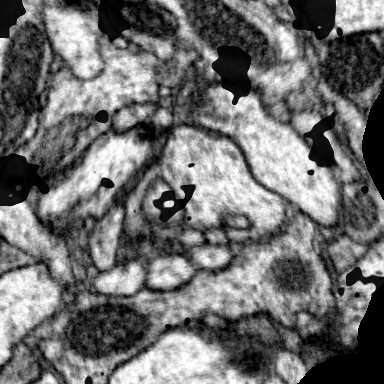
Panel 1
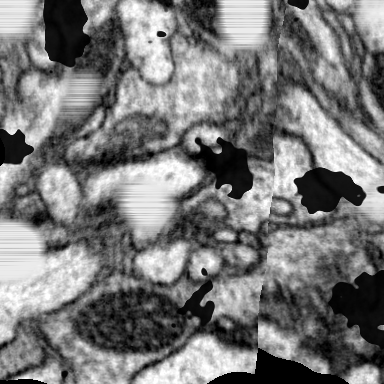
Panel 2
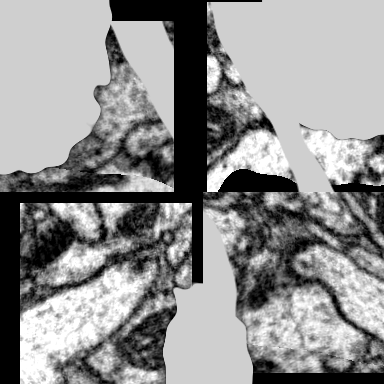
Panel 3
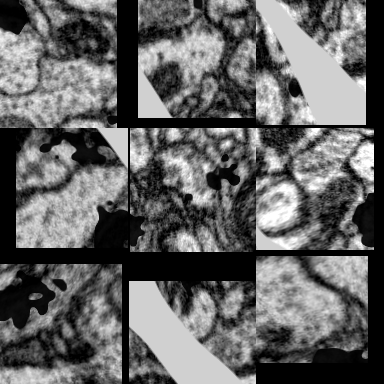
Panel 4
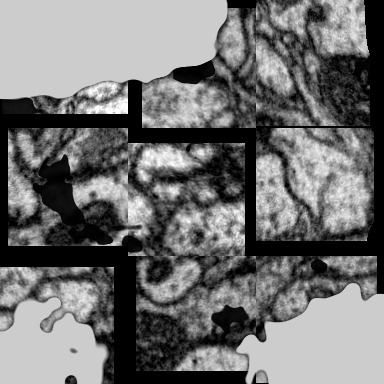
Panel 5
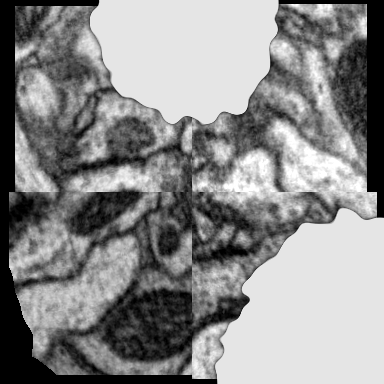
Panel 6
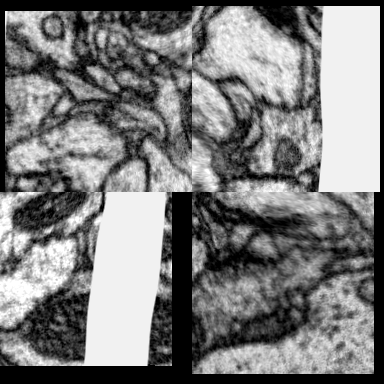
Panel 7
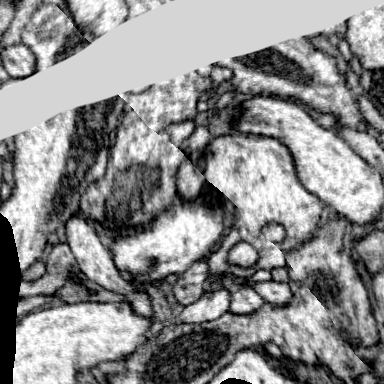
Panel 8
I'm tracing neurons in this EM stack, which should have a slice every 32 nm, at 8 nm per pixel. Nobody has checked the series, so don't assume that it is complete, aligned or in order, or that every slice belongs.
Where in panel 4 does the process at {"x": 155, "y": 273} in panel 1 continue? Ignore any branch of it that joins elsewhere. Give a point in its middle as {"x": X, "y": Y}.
{"x": 229, "y": 309}

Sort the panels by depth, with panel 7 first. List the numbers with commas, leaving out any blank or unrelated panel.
7, 6, 5, 4, 3, 2, 8, 1

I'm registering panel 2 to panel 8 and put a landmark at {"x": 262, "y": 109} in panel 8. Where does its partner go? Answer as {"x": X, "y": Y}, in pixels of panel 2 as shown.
{"x": 284, "y": 95}

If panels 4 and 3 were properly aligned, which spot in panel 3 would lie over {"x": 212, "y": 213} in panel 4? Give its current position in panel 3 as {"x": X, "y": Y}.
{"x": 355, "y": 230}

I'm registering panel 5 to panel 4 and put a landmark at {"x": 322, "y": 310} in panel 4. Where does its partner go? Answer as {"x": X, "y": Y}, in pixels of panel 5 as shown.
{"x": 283, "y": 213}

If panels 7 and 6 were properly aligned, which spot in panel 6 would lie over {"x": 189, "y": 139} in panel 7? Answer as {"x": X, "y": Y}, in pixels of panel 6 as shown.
{"x": 342, "y": 118}

